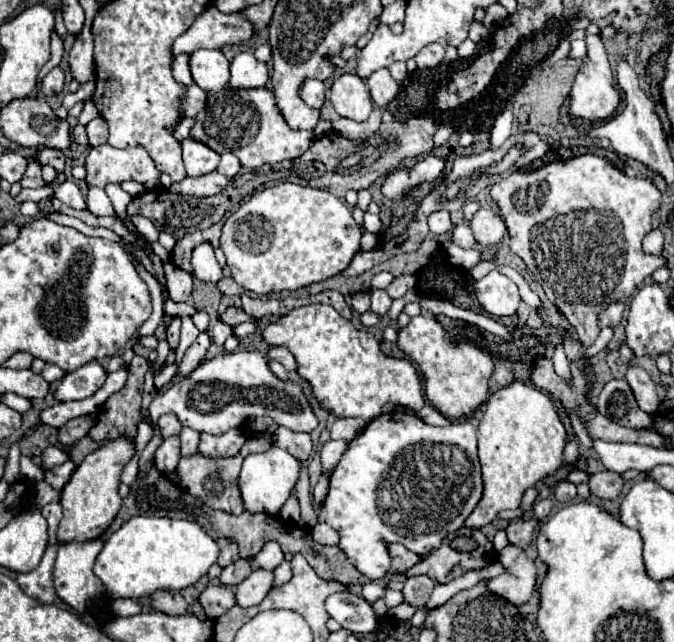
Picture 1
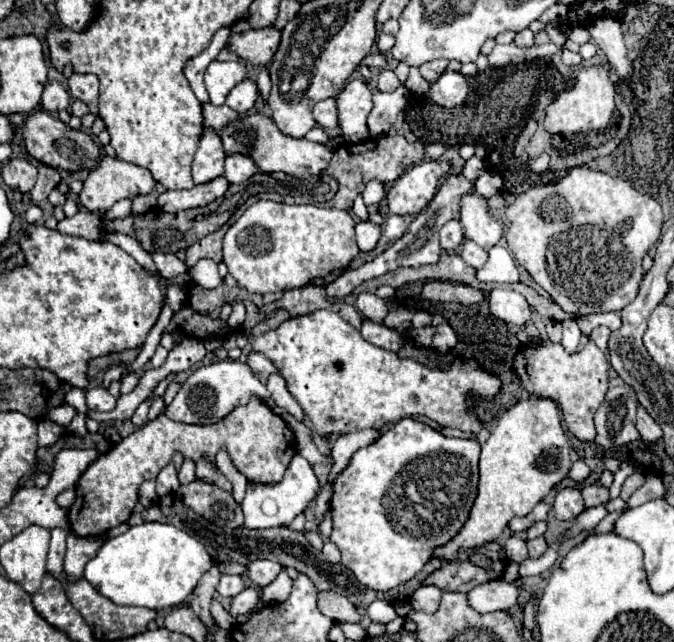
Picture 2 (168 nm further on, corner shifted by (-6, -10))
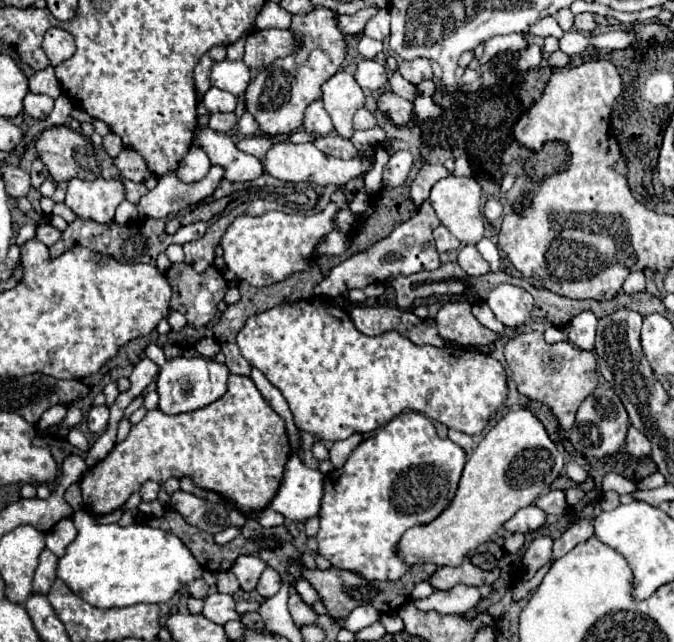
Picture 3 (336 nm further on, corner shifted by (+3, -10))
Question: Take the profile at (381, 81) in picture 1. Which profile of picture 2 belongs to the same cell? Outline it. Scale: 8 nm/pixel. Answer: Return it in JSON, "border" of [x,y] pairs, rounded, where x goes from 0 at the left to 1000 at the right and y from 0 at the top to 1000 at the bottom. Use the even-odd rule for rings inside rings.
{"border":[[[567,109],[561,118],[561,140],[567,143],[585,143],[596,128],[591,125],[591,118],[582,109]]]}

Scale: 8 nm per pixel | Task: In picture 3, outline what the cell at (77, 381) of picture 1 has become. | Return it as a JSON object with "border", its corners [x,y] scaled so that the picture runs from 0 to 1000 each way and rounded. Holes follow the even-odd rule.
{"border":[[[153,629],[153,632],[138,632],[132,648],[129,648],[129,660],[132,660],[132,670],[135,673],[150,673],[156,670],[159,664],[159,654],[162,654],[162,636]]]}

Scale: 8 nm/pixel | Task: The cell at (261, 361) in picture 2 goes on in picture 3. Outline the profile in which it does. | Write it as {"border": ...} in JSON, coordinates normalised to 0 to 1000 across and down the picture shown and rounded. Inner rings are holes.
{"border":[[[328,536],[328,545],[337,558],[334,567],[337,567],[343,583],[355,583],[355,586],[369,586],[372,583],[372,567],[358,555],[352,536]]]}

